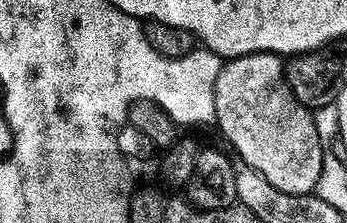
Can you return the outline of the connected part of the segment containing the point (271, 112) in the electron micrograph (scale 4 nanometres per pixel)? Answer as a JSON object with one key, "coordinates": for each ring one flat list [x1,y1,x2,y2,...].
{"coordinates":[[254,52,248,56,228,59,220,67,215,87,215,124,231,143,233,151,242,163,248,164,265,182,285,190,285,194,314,193,321,178,325,146,320,142,314,125,312,109,306,108,289,89,285,75,285,64,274,52]]}

